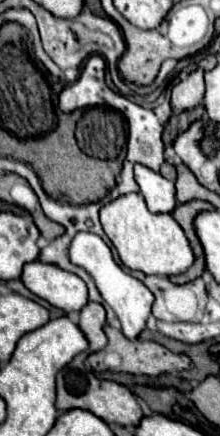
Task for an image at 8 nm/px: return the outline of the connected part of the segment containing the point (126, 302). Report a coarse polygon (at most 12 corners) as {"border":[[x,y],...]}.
{"border":[[78,232],[70,260],[96,282],[134,340],[144,330],[152,292],[124,272],[108,244]]}

